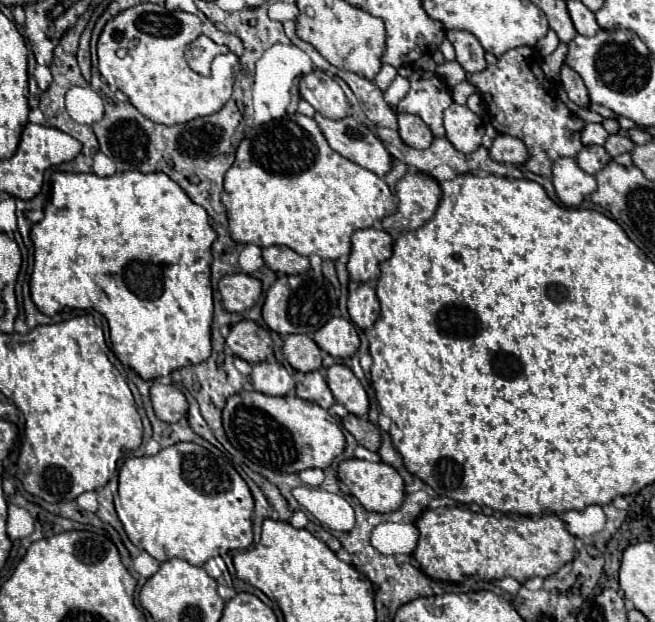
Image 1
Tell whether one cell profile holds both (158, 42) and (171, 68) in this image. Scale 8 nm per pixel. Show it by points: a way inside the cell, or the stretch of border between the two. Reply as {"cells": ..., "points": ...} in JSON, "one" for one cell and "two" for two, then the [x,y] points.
{"cells":"one","points":[[171,65]]}

